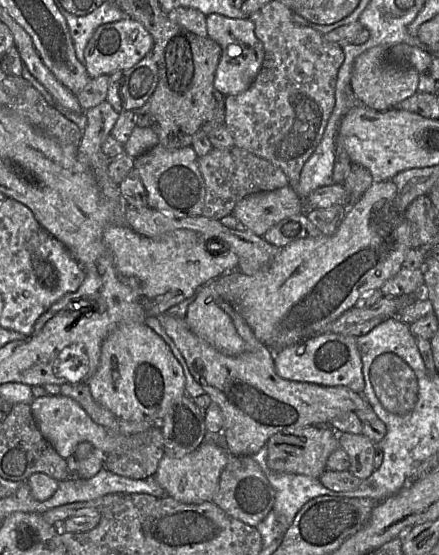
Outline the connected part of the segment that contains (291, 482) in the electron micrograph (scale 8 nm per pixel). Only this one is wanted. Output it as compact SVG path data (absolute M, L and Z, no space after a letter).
M266 444L252 457L258 462L275 491L272 511L282 527L282 534L289 528L301 507L309 500L322 495L346 497L337 494L340 491L326 488L318 478L272 471L266 462Z

